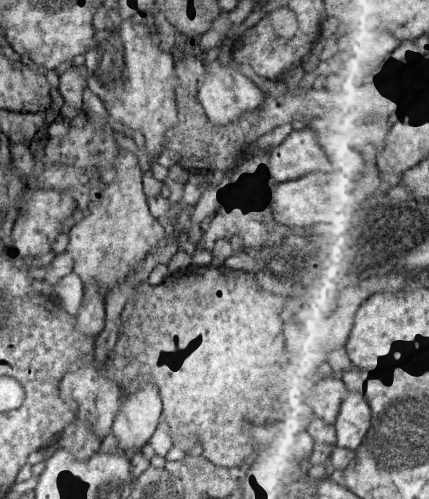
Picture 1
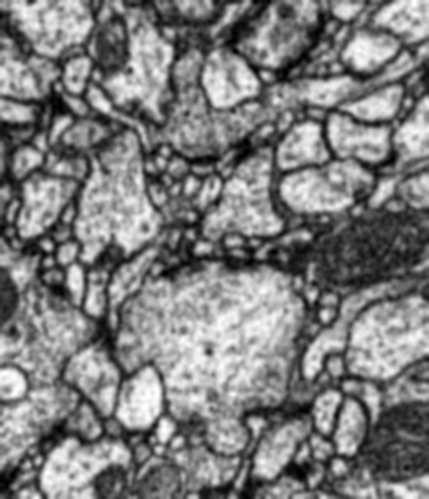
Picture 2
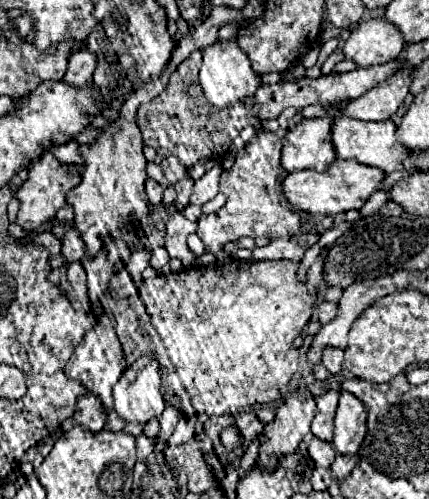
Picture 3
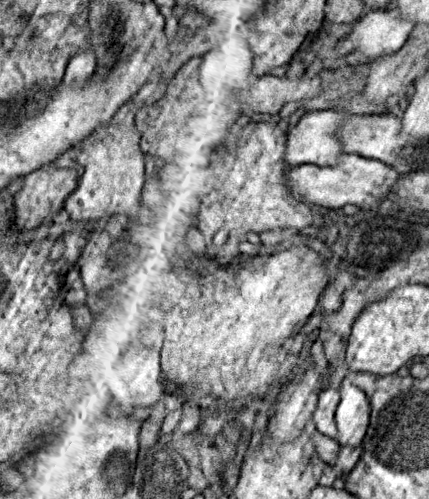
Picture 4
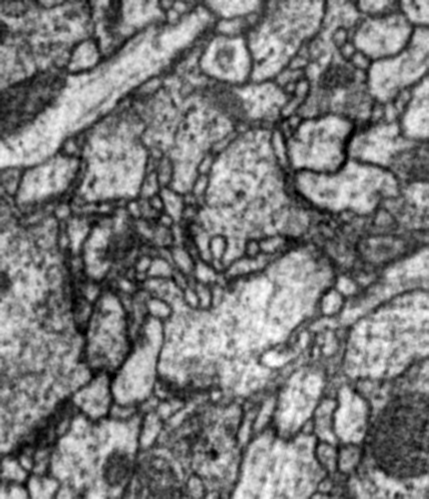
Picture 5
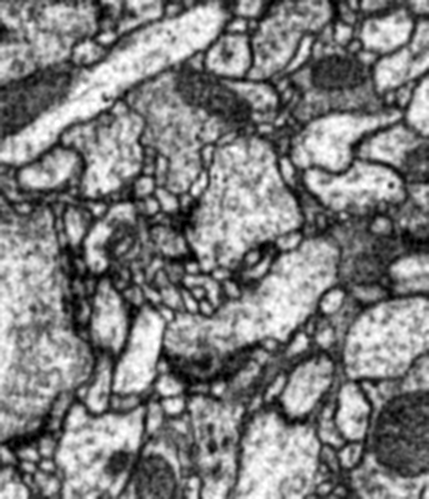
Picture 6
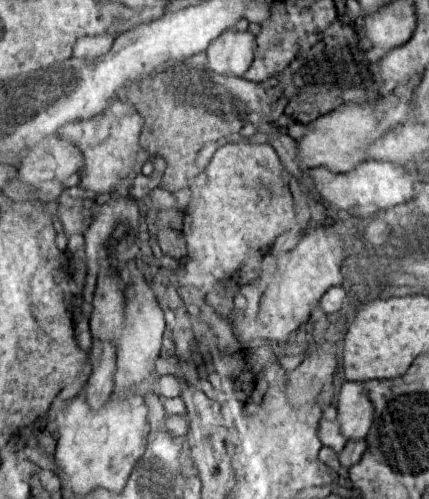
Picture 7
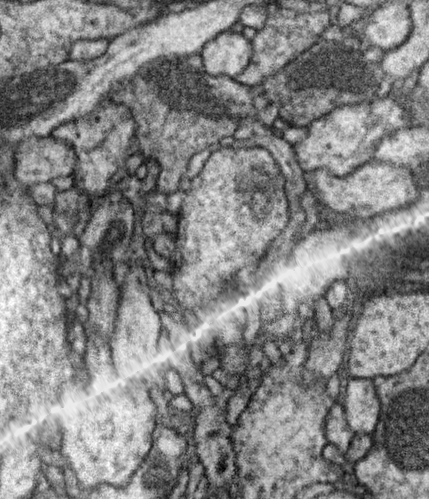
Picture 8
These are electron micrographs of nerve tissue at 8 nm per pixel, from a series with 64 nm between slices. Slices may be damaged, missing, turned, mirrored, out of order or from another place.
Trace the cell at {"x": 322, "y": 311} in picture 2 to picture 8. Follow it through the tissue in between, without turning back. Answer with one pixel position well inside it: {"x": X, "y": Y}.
{"x": 337, "y": 294}

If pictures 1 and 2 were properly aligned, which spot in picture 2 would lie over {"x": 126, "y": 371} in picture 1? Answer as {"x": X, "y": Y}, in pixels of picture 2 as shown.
{"x": 128, "y": 361}

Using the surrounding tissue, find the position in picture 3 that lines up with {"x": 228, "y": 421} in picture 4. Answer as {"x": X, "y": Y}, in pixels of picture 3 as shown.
{"x": 226, "y": 427}

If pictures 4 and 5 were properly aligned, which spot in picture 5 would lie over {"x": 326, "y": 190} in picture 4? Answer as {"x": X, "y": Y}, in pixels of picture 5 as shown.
{"x": 324, "y": 196}

